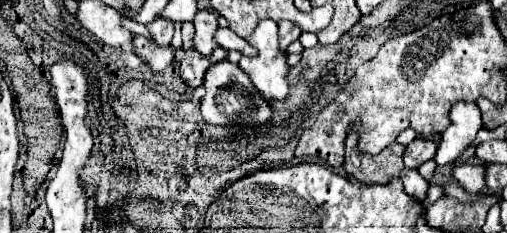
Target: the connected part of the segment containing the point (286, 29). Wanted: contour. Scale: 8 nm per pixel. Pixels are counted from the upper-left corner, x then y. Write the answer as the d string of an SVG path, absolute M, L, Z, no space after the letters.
M279 22L279 48L281 50L287 50L287 46L291 42L295 42L299 38L299 34L301 34L301 30L295 24Z

